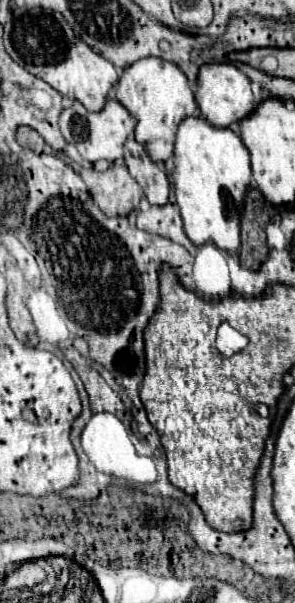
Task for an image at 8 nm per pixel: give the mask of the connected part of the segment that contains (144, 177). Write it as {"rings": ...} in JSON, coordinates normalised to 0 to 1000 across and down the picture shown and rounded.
{"rings":[[[437,227],[424,237],[424,270],[444,294],[478,307],[498,333],[512,340],[559,340],[573,327],[573,297],[559,284],[498,260],[485,240],[471,240],[451,227]]]}

